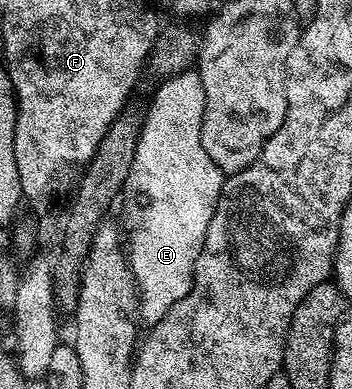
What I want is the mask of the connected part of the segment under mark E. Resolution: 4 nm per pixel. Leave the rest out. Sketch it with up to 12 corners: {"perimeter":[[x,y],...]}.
{"perimeter":[[162,79],[121,195],[137,314],[190,292],[211,190],[205,88]]}

